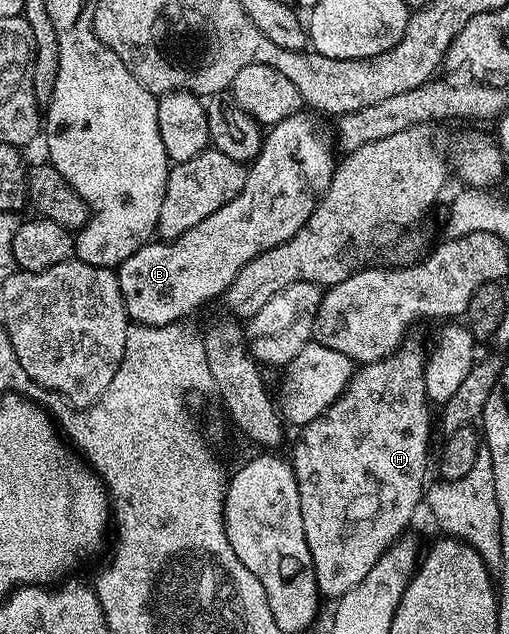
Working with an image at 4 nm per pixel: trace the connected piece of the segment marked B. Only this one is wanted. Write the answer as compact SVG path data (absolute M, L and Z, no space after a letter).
M302 110L272 125L264 133L261 153L248 165L243 190L235 194L227 206L219 206L215 214L207 214L203 222L195 222L195 226L191 226L191 230L179 238L144 244L118 265L116 274L119 286L127 315L134 323L161 327L182 321L185 315L207 300L220 297L234 281L236 274L239 274L239 270L251 262L251 258L259 258L259 254L287 242L287 238L291 238L295 230L307 222L307 218L311 218L321 195L331 182L335 167L335 148L330 133L328 136L316 119L316 115Z

